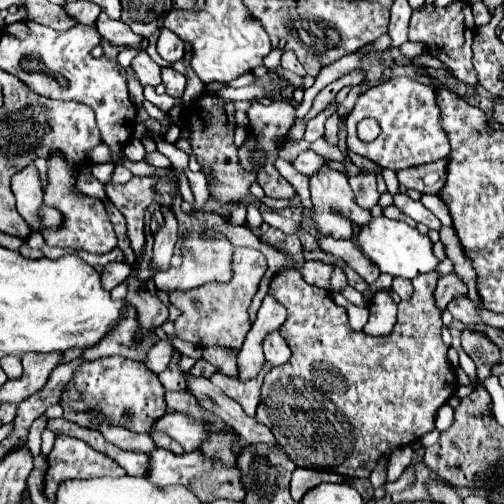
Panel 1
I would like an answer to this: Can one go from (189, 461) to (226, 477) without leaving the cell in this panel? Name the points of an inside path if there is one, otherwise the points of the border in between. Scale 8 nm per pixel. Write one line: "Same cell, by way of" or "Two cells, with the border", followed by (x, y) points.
Same cell, by way of (199, 464)

